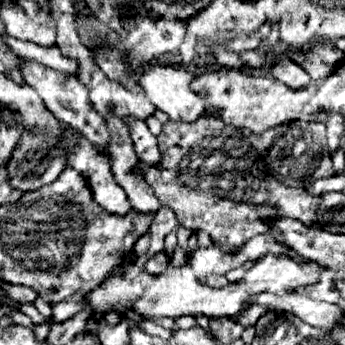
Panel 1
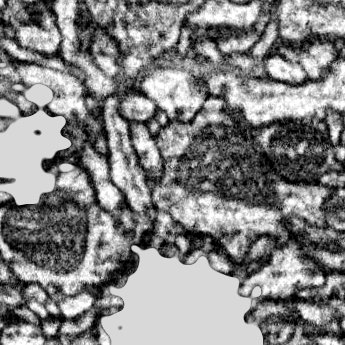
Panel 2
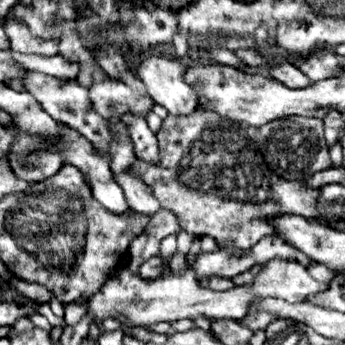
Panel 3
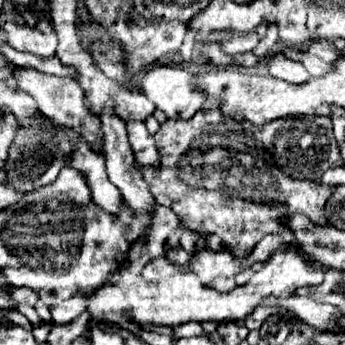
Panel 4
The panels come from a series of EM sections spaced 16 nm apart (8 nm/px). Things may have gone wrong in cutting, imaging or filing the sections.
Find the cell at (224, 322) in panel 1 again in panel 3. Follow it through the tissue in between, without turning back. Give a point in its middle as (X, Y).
(234, 334)

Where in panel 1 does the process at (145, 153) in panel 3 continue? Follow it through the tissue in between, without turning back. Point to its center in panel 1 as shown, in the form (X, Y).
(147, 149)

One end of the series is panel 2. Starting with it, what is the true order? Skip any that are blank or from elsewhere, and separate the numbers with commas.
2, 4, 1, 3

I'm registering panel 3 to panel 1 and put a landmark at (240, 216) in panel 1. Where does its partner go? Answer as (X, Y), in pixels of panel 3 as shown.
(246, 217)

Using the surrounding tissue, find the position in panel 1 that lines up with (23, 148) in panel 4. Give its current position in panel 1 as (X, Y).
(27, 148)

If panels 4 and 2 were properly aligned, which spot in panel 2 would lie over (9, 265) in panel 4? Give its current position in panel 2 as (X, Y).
(13, 260)

